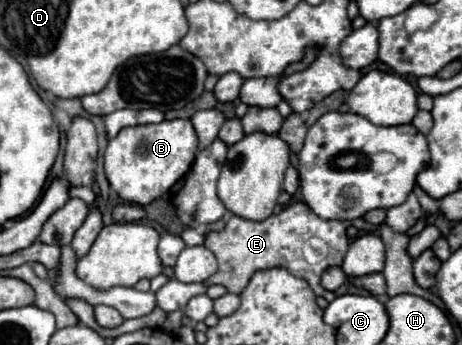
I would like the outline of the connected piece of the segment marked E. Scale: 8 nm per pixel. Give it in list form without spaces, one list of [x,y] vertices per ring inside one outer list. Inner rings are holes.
[[[298,201],[292,205],[286,205],[282,209],[282,213],[278,215],[270,215],[264,221],[246,221],[240,217],[232,217],[226,227],[218,233],[208,233],[204,247],[210,249],[216,259],[218,259],[218,271],[204,281],[206,287],[210,285],[222,285],[228,289],[228,293],[240,295],[242,289],[248,285],[250,277],[260,271],[260,269],[272,269],[272,267],[282,267],[288,269],[292,275],[306,279],[308,285],[312,287],[312,291],[318,297],[324,297],[326,301],[332,301],[336,295],[332,291],[322,289],[320,285],[320,275],[324,273],[324,269],[334,267],[334,265],[342,265],[342,259],[348,251],[348,237],[346,237],[346,229],[354,225],[361,231],[376,231],[380,227],[370,225],[364,219],[354,219],[354,221],[324,221],[318,219],[318,215],[314,215],[310,211],[310,207],[306,207],[306,203]],[[310,237],[320,237],[328,243],[330,253],[326,257],[326,261],[320,261],[318,265],[306,265],[304,257],[302,257],[302,245],[310,239]]]

